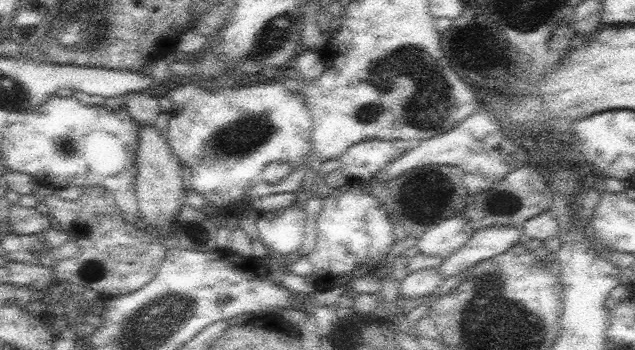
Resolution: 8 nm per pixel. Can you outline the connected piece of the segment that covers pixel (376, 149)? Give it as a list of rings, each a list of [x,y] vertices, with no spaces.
[[[369,139],[365,143],[355,143],[341,155],[341,171],[347,179],[359,179],[369,183],[385,165],[395,161],[409,149],[405,141],[381,141]]]

